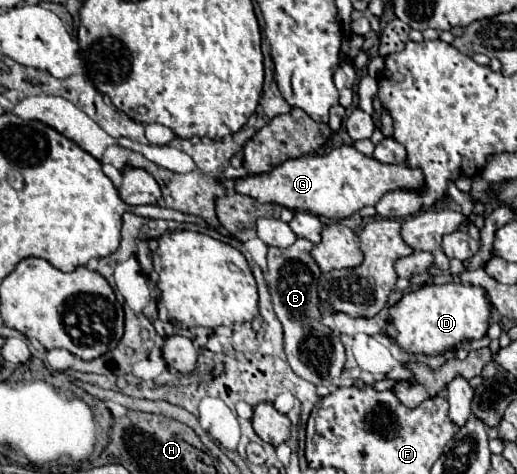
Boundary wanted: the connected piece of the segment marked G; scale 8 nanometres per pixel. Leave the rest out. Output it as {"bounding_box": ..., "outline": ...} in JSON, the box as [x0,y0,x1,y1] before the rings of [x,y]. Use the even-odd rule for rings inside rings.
{"bounding_box":[235,145,423,219],"outline":[[[341,145],[327,155],[303,155],[289,159],[271,173],[245,175],[235,179],[235,191],[249,195],[261,203],[285,205],[291,211],[311,211],[327,219],[345,219],[367,205],[375,205],[387,191],[417,189],[423,185],[419,169],[407,165],[383,165],[377,159],[365,157],[355,147]]]}

